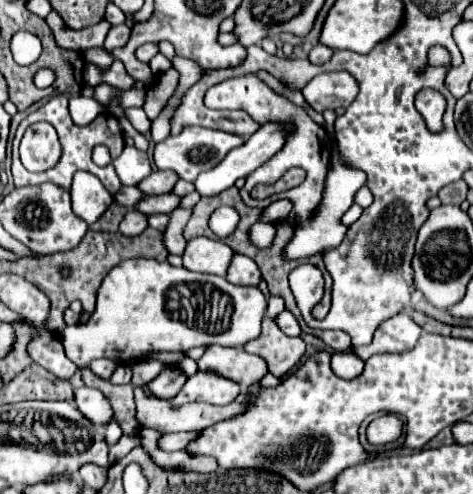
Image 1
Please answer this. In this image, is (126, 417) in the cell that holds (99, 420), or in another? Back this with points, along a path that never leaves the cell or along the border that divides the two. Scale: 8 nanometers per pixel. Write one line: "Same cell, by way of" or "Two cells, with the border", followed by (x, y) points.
Two cells, with the border (84, 385), (88, 388), (98, 389), (106, 396), (114, 411), (113, 419)

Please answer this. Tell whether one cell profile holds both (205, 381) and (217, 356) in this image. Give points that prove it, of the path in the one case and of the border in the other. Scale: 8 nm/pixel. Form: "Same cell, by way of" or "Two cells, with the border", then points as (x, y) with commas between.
Two cells, with the border (199, 371), (214, 372), (214, 374), (219, 374), (220, 376), (224, 376), (224, 378), (229, 378), (230, 380), (237, 382), (241, 386), (241, 391)

